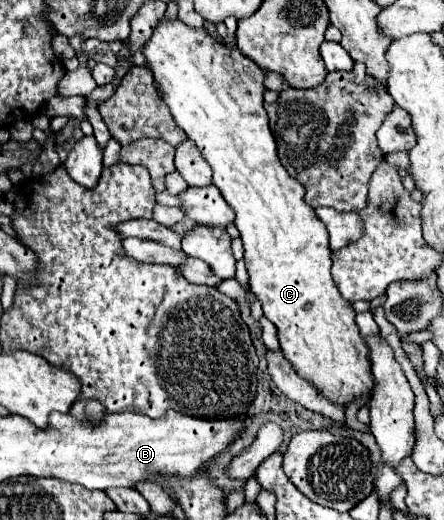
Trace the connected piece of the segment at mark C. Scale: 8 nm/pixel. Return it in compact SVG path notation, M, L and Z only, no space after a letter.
M162 17L158 21L158 25L154 27L152 31L152 37L150 41L146 41L146 45L142 47L142 53L148 61L148 69L154 73L154 81L160 85L162 89L162 99L164 103L168 105L176 125L180 129L184 129L184 133L196 143L196 147L200 149L200 153L204 155L204 159L208 161L208 165L212 167L212 183L220 189L222 197L226 199L226 203L234 209L236 213L236 219L234 219L234 225L236 229L240 231L240 239L244 243L244 261L246 261L246 269L248 269L248 275L250 275L250 291L258 297L258 301L262 303L262 309L264 309L264 315L276 325L278 329L278 339L280 339L280 347L282 347L282 353L284 357L294 365L294 369L298 371L298 375L306 377L308 381L312 381L330 401L336 401L340 405L348 405L354 397L358 395L364 395L364 393L370 393L372 387L374 387L374 379L370 375L370 365L368 365L368 347L366 343L360 339L360 331L356 327L356 311L352 309L352 305L348 301L342 299L334 279L332 279L332 273L330 273L330 243L328 243L328 231L324 227L324 223L320 223L320 219L316 219L316 213L314 209L304 201L304 187L302 183L298 183L296 179L292 179L288 175L288 171L282 167L280 159L278 159L278 153L276 153L276 143L274 143L274 137L272 137L272 131L270 131L270 123L268 123L268 113L264 109L264 79L266 79L266 73L264 69L260 69L254 61L250 61L246 55L240 53L238 47L230 47L226 45L220 37L214 37L210 35L204 27L190 27L186 25L184 21L180 19L166 19Z

